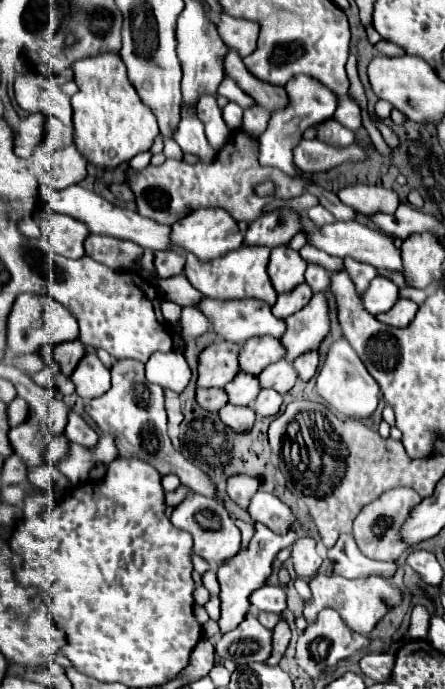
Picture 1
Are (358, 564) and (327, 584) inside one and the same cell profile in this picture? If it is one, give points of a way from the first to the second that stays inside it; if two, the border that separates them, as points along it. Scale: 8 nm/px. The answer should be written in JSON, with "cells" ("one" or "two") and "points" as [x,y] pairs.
{"cells":"two","points":[[333,574],[339,575],[340,577],[346,579],[371,577],[372,575],[389,577],[390,579],[396,577]]}

